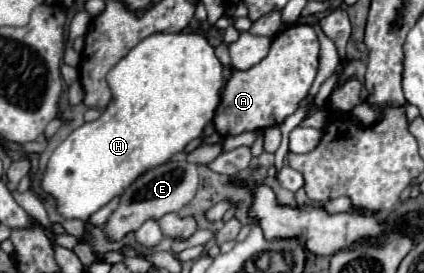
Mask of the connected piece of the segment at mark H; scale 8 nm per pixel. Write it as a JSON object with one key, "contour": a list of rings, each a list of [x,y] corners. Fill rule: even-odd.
{"contour":[[[157,32],[157,34],[147,36],[145,40],[141,40],[141,44],[137,44],[137,46],[109,72],[107,82],[109,82],[109,88],[111,88],[111,92],[113,92],[111,104],[105,108],[105,112],[103,112],[97,120],[87,122],[87,124],[79,126],[77,130],[73,130],[73,132],[67,136],[67,140],[61,142],[61,144],[55,148],[55,152],[53,152],[51,158],[49,158],[47,170],[43,172],[41,188],[43,188],[45,194],[55,196],[55,200],[57,200],[57,210],[59,210],[59,214],[61,214],[63,218],[79,218],[79,220],[87,222],[93,212],[97,212],[101,206],[105,206],[113,196],[121,194],[121,192],[123,192],[131,182],[135,182],[145,170],[165,164],[173,154],[181,152],[191,140],[195,140],[197,136],[201,136],[203,128],[211,122],[213,112],[215,112],[215,108],[217,108],[217,104],[219,104],[219,96],[221,96],[219,92],[221,92],[221,88],[223,88],[223,84],[225,84],[225,78],[223,78],[223,64],[221,64],[221,60],[215,56],[213,46],[209,44],[209,40],[207,40],[203,34],[197,34],[197,32]]]}

